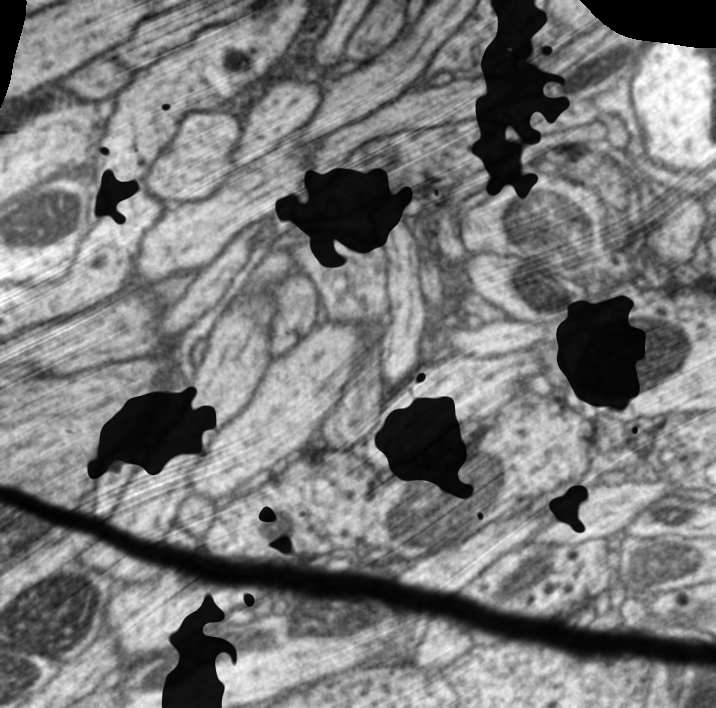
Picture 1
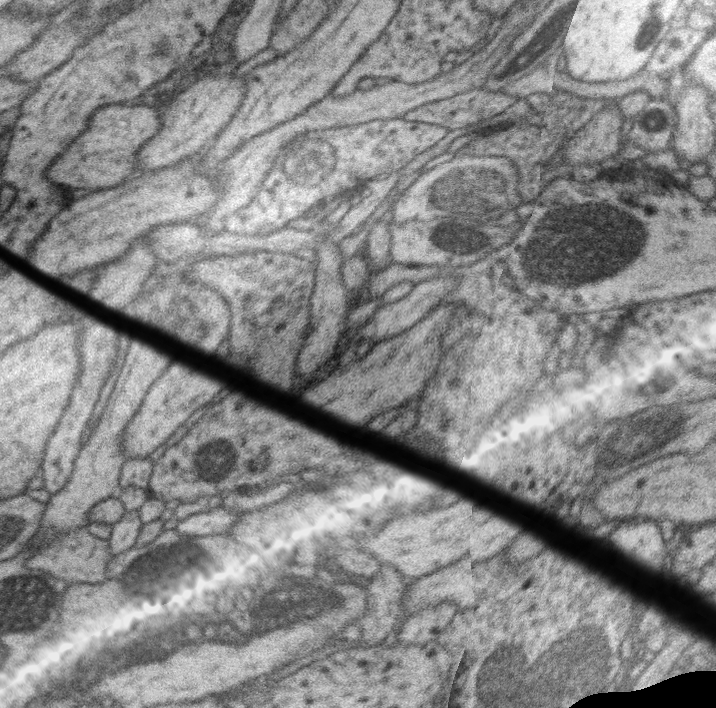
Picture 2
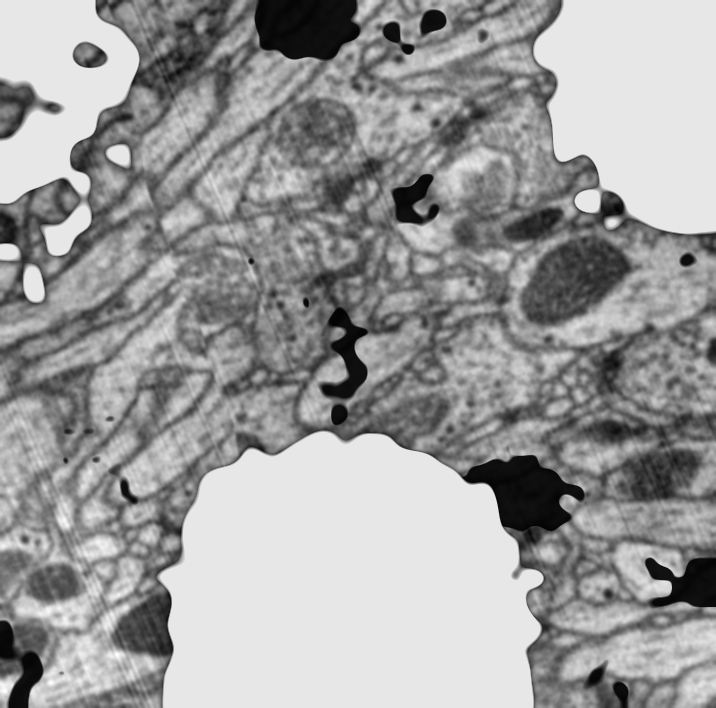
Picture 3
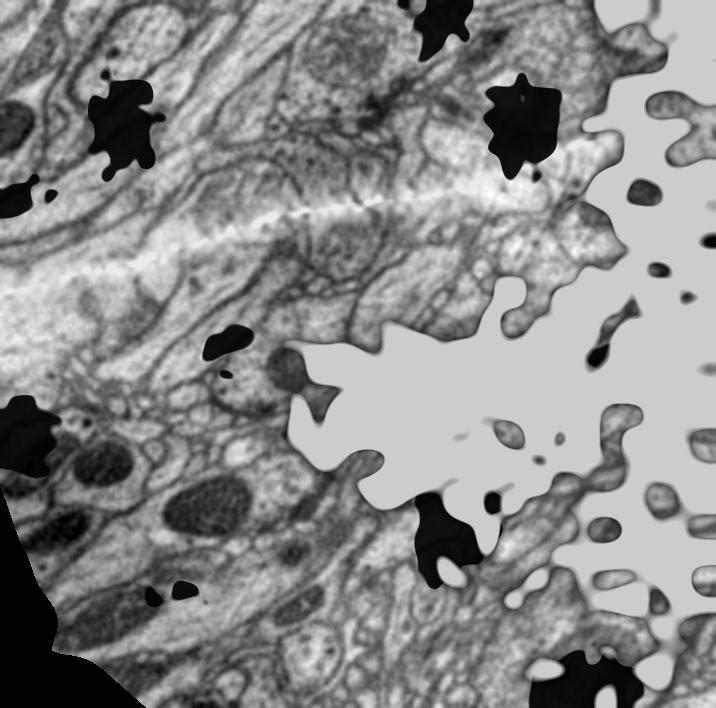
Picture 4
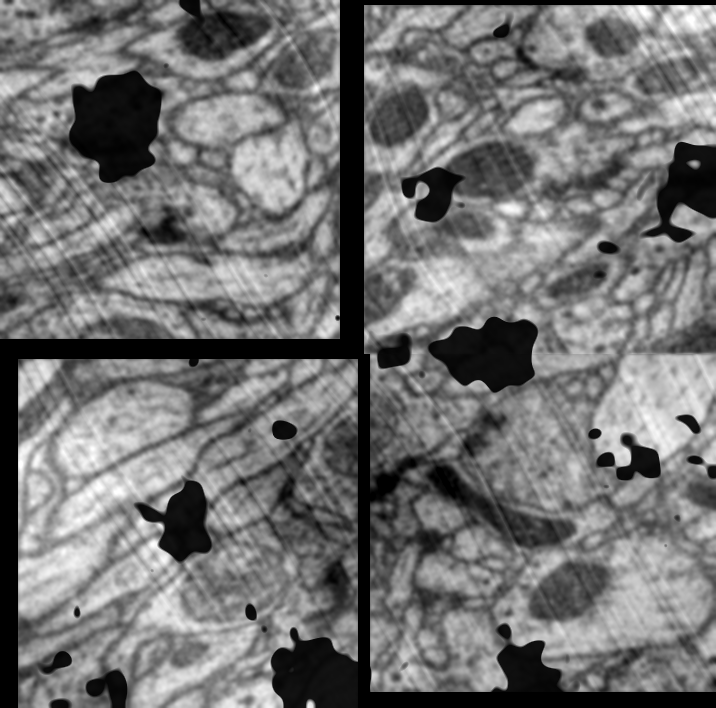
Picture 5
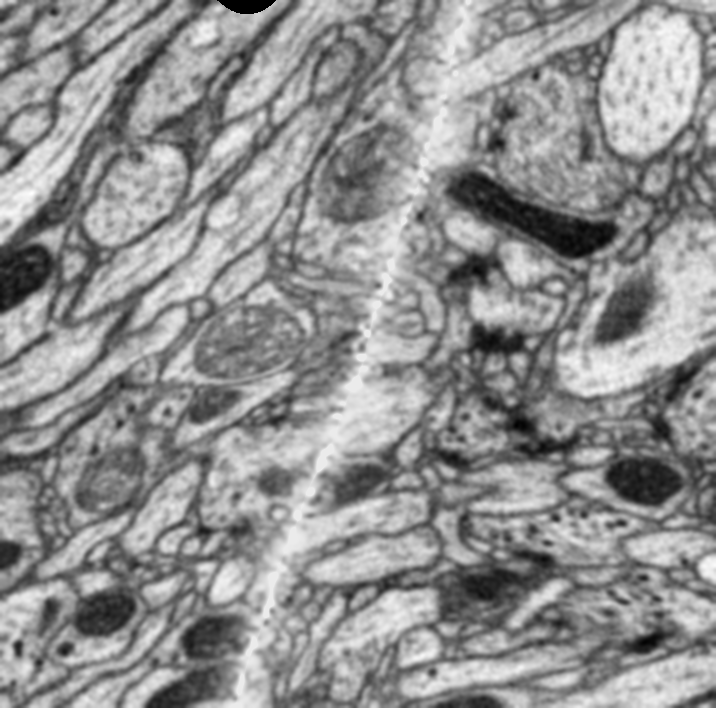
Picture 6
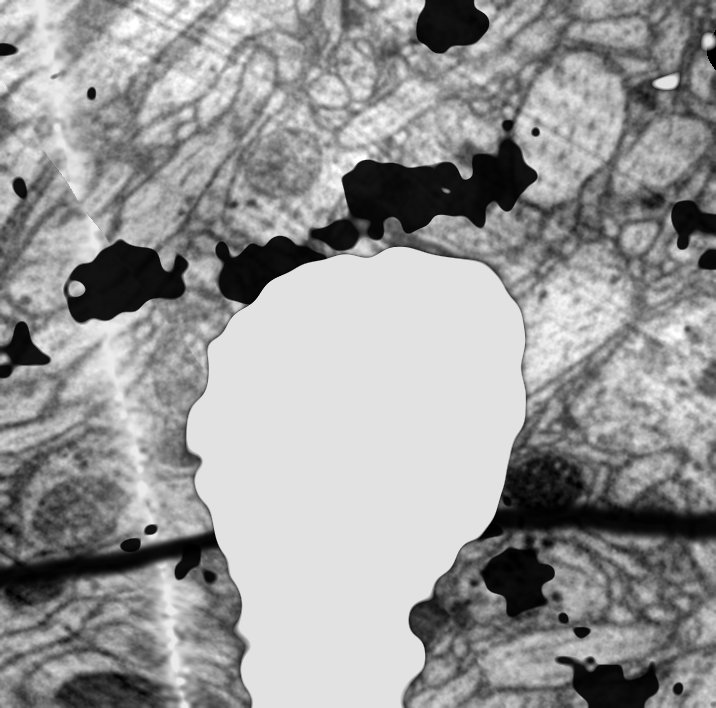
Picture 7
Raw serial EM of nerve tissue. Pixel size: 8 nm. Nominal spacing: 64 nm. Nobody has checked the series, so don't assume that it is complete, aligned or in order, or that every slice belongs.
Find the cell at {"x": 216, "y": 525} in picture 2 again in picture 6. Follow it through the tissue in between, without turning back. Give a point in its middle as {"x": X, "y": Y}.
{"x": 235, "y": 575}

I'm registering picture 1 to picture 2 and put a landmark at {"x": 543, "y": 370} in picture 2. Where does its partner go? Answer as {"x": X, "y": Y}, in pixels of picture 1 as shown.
{"x": 581, "y": 472}

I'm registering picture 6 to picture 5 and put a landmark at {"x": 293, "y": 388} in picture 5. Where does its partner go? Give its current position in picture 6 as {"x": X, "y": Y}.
{"x": 276, "y": 121}

